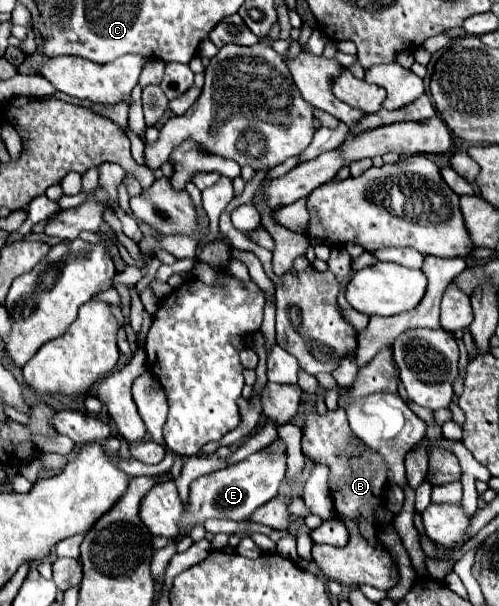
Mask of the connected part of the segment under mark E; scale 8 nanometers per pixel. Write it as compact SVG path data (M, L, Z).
M276 439L272 445L262 451L246 457L240 463L228 465L220 471L198 477L190 483L190 503L186 507L186 517L182 517L182 533L186 535L196 523L204 523L206 519L232 519L242 521L250 519L252 513L278 495L278 487L286 477L286 443Z

